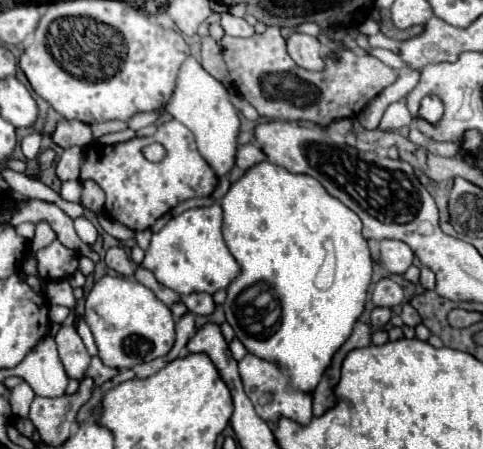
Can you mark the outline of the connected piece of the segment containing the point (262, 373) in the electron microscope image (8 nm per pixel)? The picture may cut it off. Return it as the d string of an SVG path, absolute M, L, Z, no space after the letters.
M247 354L239 362L239 374L241 374L249 400L253 402L257 414L263 420L271 420L275 424L279 420L279 416L285 416L299 424L307 424L313 418L313 396L301 394L301 390L287 390L289 378L287 378L285 370L281 370L281 366L277 366L275 362L265 362L265 360L257 358L255 354Z

